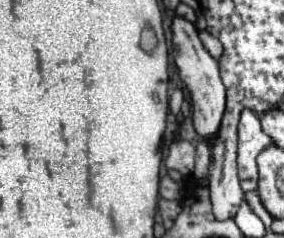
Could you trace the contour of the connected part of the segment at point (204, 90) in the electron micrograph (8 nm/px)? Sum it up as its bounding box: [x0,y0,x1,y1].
[171,16,225,142]

